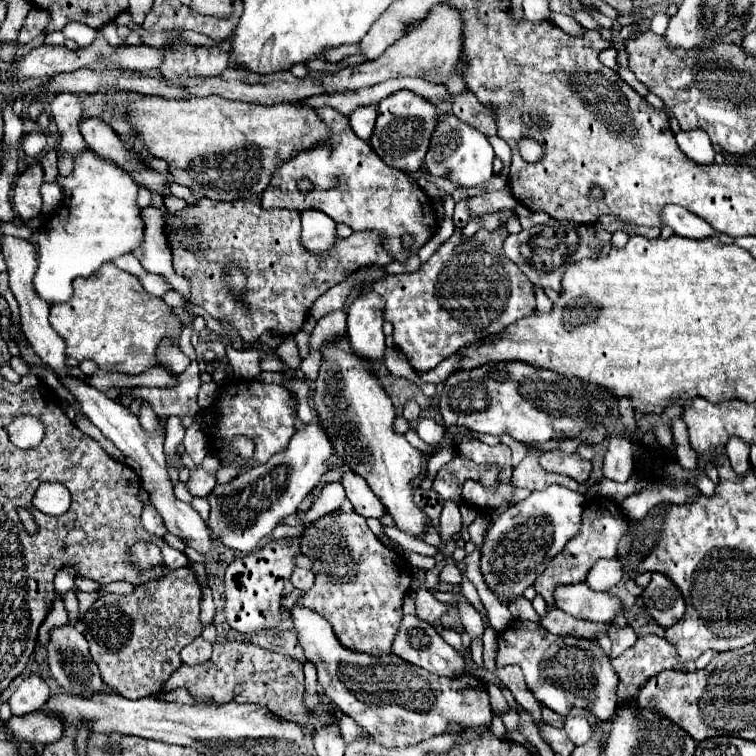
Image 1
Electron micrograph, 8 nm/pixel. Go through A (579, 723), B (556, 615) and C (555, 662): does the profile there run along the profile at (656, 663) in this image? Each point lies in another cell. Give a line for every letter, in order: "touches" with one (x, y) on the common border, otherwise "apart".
A: apart
B: apart
C: touches (616, 677)

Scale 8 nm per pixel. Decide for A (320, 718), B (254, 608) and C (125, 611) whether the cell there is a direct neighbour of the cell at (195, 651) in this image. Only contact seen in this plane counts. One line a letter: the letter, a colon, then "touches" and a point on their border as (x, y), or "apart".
A: touches (201, 662)
B: apart
C: touches (185, 647)

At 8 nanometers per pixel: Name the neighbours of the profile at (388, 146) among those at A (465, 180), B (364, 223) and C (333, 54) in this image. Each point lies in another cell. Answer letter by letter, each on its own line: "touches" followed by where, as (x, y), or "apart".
A: touches (430, 138)
B: touches (383, 160)
C: apart

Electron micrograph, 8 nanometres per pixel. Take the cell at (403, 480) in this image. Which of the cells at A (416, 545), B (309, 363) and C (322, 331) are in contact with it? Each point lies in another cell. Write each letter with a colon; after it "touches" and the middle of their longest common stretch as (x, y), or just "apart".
A: touches (407, 533)
B: touches (320, 365)
C: touches (332, 342)

